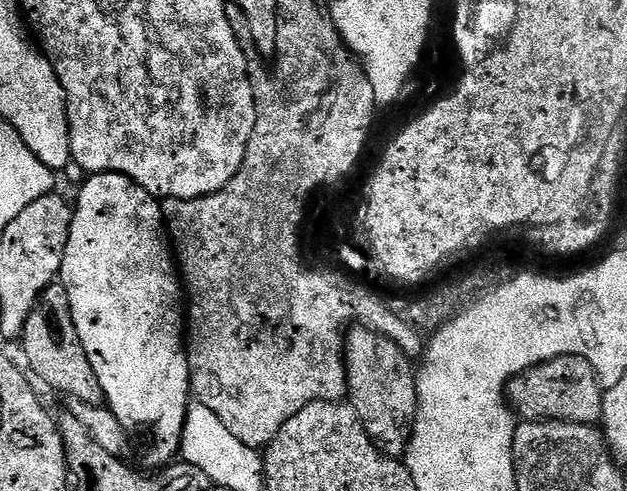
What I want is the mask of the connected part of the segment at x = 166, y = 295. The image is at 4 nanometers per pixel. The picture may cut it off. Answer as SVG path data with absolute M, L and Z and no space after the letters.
M96 173L85 178L82 190L78 193L78 202L72 205L74 218L68 231L68 243L64 251L64 263L60 274L60 284L68 291L68 303L72 311L72 323L76 323L76 335L84 343L84 355L96 371L96 379L102 388L105 404L116 415L116 419L126 428L131 438L138 437L146 454L142 461L150 471L157 471L173 462L182 448L182 432L186 422L186 410L192 401L190 392L190 364L186 358L186 341L184 340L184 286L180 280L180 270L168 240L168 229L162 220L162 206L159 198L153 197L144 187L119 173Z

